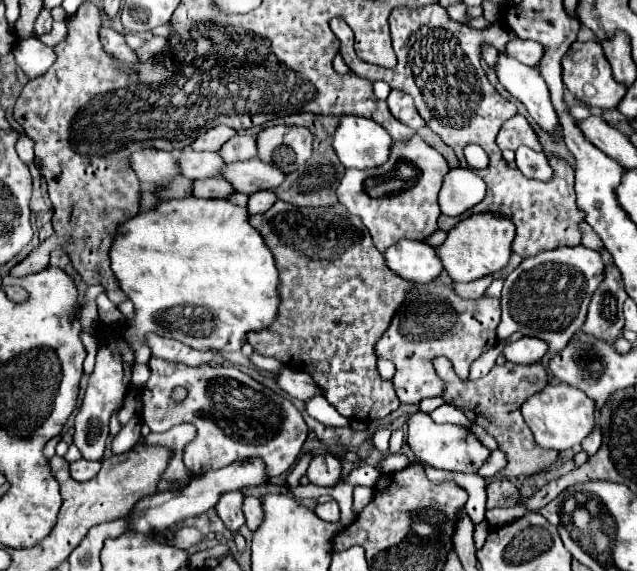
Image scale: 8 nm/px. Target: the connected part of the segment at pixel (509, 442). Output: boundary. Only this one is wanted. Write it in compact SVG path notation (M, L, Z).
M446 357L435 358L433 366L439 379L445 383L445 389L441 395L443 401L461 409L471 423L481 425L499 443L499 449L507 455L507 465L499 471L499 477L511 479L511 477L519 477L519 475L527 475L527 477L537 475L537 473L545 471L547 467L551 467L551 463L557 461L557 457L559 457L557 451L541 449L539 445L535 445L533 435L521 415L521 405L525 403L525 399L539 393L541 389L545 389L549 385L547 369L543 365L539 365L539 363L515 365L515 363L507 361L501 367L495 365L487 373L487 377L469 381L469 383L461 383L457 379L452 363Z

